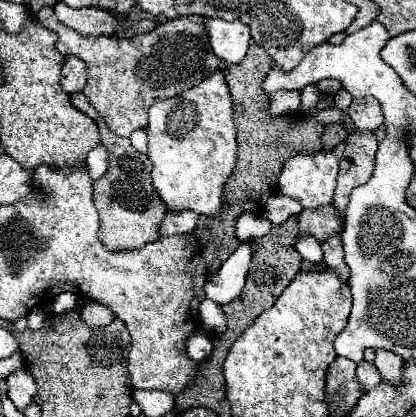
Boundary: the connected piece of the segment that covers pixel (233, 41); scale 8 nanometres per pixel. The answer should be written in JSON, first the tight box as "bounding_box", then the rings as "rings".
{"bounding_box":[202,19,250,63],"rings":[[[202,19],[202,21],[216,57],[230,63],[230,55],[240,55],[240,39],[246,39],[246,33],[250,33],[248,25],[242,25],[240,21],[228,23],[224,19]]]}

